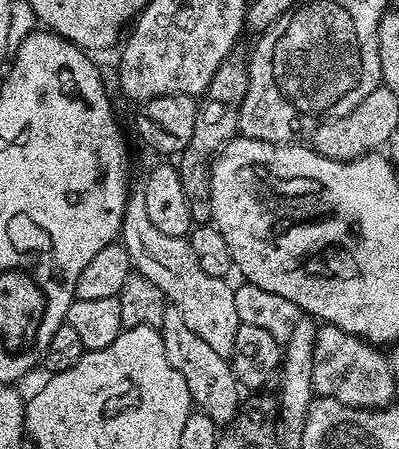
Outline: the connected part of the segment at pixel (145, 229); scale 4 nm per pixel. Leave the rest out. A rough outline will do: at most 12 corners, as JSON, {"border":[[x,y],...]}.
{"border":[[129,194],[120,240],[225,360],[240,327],[234,288],[208,275],[185,237]]}

